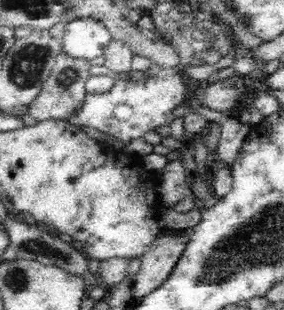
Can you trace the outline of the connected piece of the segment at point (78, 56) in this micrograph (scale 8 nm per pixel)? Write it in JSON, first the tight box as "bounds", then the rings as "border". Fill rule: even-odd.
{"bounds":[61,18,112,62],"border":[[[74,18],[66,24],[61,52],[70,59],[92,62],[105,57],[112,40],[102,22]]]}

